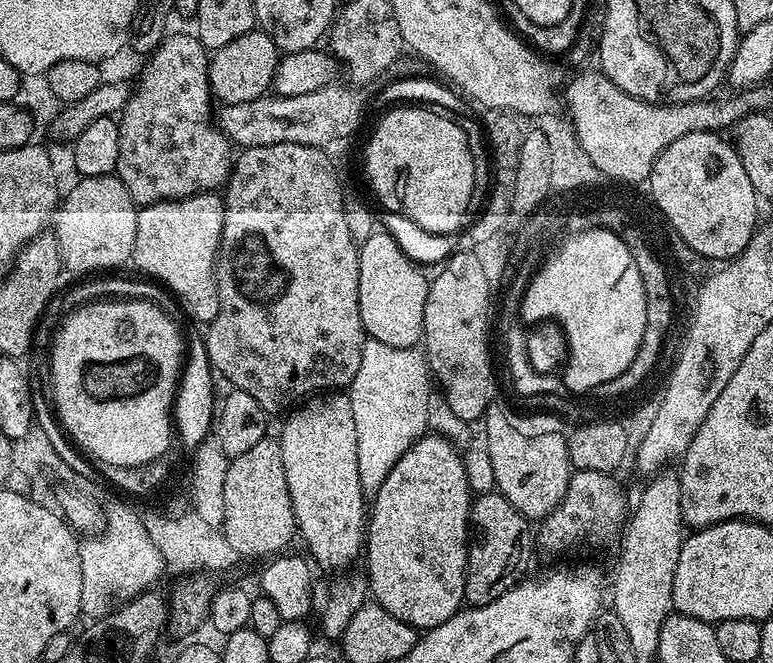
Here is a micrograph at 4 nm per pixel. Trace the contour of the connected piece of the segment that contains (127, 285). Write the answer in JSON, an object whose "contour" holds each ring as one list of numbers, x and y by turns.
{"contour":[[104,274,99,278,84,278,81,284,72,284,56,293,50,298,46,310,40,315,40,323,36,326,36,332,32,335,32,347,30,357,32,356,32,372,30,368,30,379,28,385,32,391,32,415,38,429,50,440,58,458,66,462,71,470,74,470,77,481,92,484,98,479,98,468,95,463,73,441,67,432,64,431,54,407,54,397,50,391,50,353,52,351,52,341,56,335,57,327,63,324,64,319,70,313,82,308,86,304,94,304,97,300,141,300,150,302,150,306,158,306,171,320,179,321,182,316,182,309,175,296,167,288,159,283,153,282,148,278,139,278,140,280,127,280,120,274]]}

